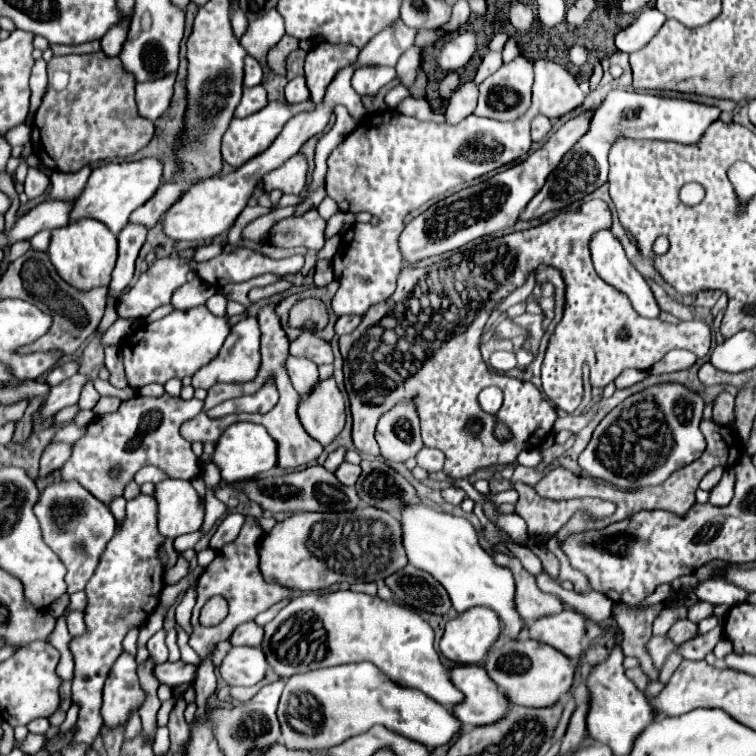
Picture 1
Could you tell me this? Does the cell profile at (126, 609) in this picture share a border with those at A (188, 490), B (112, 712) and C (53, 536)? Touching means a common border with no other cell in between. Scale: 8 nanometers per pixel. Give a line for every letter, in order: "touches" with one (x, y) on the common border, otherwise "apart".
A: touches (156, 517)
B: touches (103, 686)
C: touches (100, 559)

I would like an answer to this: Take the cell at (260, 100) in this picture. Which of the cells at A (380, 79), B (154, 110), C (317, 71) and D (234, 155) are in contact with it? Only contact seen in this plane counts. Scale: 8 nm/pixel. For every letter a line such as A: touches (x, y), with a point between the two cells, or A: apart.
A: apart
B: apart
C: apart
D: touches (252, 113)

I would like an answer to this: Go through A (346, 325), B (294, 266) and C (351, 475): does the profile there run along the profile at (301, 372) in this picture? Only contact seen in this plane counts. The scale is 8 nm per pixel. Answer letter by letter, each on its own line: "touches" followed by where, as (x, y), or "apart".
A: apart
B: apart
C: apart

